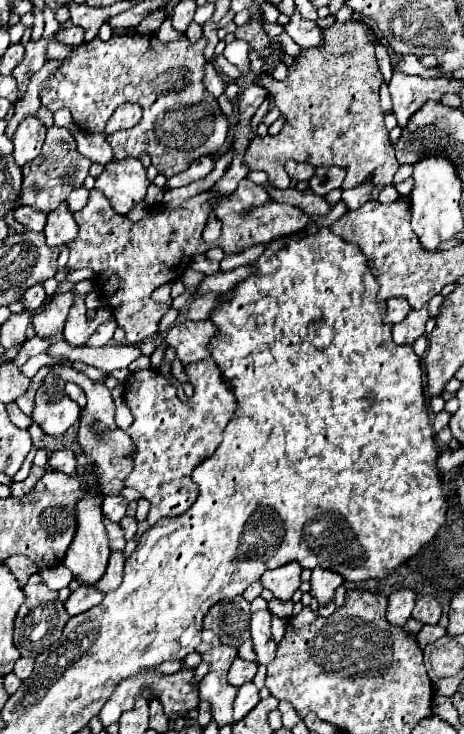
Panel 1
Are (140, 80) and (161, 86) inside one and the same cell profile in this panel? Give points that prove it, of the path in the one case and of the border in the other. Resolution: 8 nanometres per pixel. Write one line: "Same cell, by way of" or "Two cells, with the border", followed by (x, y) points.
Same cell, by way of (150, 88)

